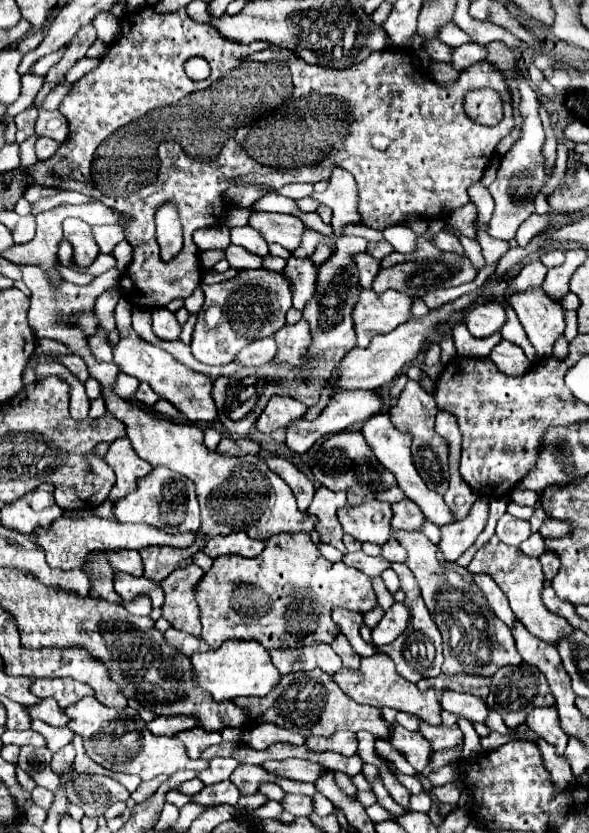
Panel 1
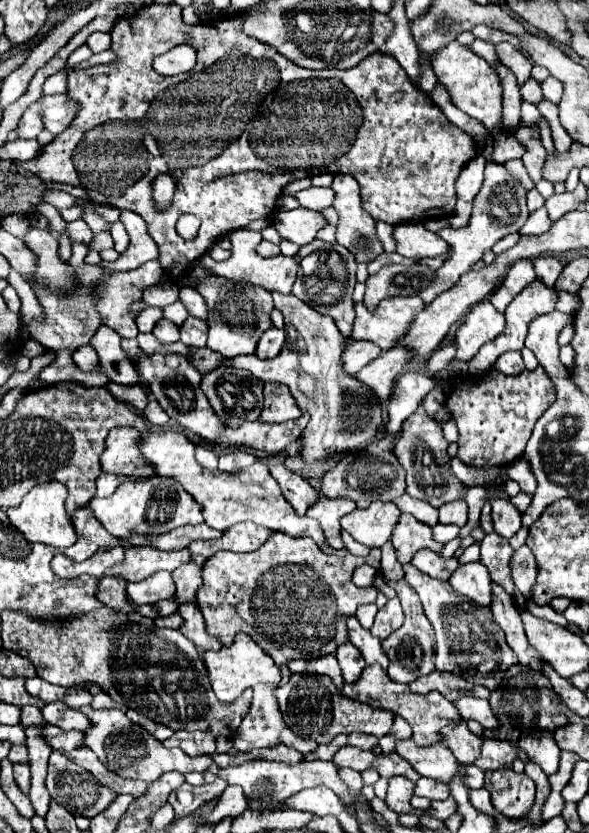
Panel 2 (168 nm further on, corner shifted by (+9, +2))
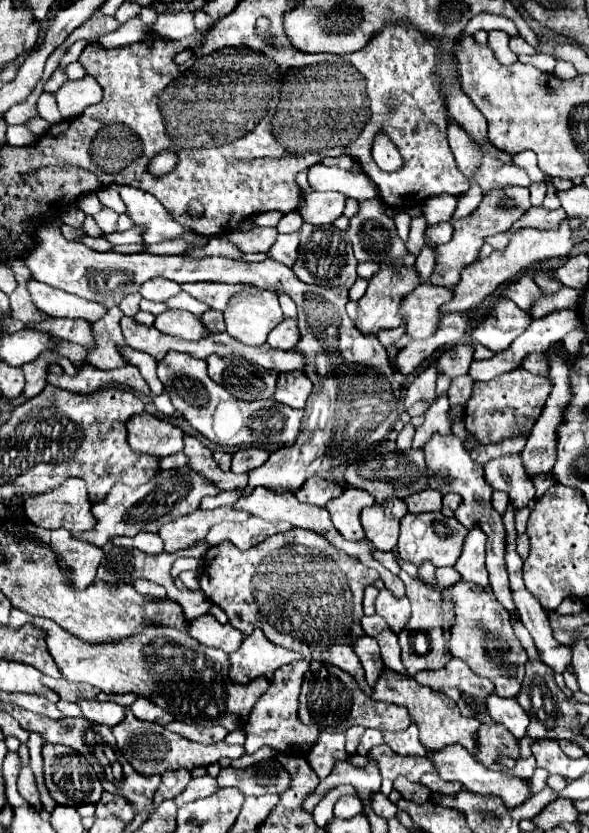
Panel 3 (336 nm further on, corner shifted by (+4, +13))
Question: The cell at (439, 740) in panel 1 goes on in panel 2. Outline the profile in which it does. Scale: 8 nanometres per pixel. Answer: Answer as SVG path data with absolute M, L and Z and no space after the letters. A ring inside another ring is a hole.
M459 722L453 730L447 734L443 732L445 746L455 754L455 758L463 764L473 764L473 760L479 756L479 746L483 742L481 736L475 736L469 732L465 722Z

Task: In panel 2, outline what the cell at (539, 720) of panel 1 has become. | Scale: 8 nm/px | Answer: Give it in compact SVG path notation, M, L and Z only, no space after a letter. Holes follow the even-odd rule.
M539 730L539 732L533 732L529 734L525 740L521 735L518 745L521 746L521 750L533 760L537 762L545 774L553 774L557 772L557 766L559 766L559 746L555 746L555 740L553 740L553 734L547 732L547 730Z

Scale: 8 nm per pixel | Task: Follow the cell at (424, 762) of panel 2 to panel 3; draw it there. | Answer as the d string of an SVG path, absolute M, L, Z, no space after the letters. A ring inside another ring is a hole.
M452 745L452 747L446 747L444 751L436 751L436 753L428 755L428 759L434 763L438 775L444 781L458 781L458 783L462 783L472 793L496 795L496 797L500 797L504 801L506 807L518 807L518 805L522 805L530 797L530 785L528 785L528 781L516 779L512 775L504 775L504 773L498 773L498 771L492 771L492 769L484 767L482 763L478 763L472 757L472 753L468 753L460 745Z

